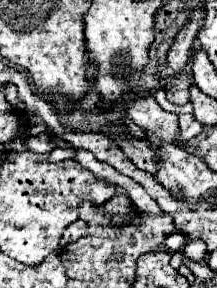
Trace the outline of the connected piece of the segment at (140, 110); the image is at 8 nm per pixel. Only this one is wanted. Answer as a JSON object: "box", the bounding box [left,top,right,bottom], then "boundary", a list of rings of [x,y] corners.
{"box":[124,96,178,142],"boundary":[[[142,96],[124,104],[128,118],[148,132],[152,142],[176,142],[178,140],[178,116],[162,110],[154,96]]]}

